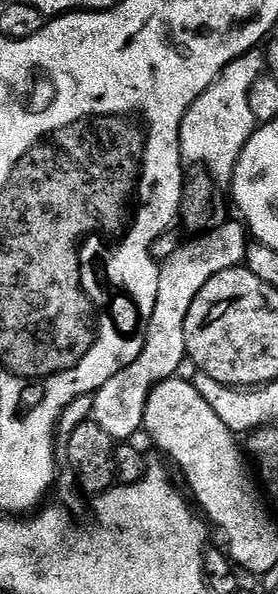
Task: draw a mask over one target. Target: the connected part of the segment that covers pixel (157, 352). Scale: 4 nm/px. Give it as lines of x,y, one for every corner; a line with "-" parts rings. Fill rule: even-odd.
228,221
217,229
180,242
177,253
159,263
157,305
153,305
153,317
149,317
145,345
128,367
109,377
109,381
105,381
105,385
101,385
101,389
94,394
93,422
101,425
109,437
116,441
131,441
138,431
144,430
147,404
153,399
151,390
162,379
177,374
179,366
187,359
185,317
189,317
189,305
193,305
197,293
201,293
201,289
205,289
207,282
217,273
238,267
246,260
248,242
246,226
239,221

